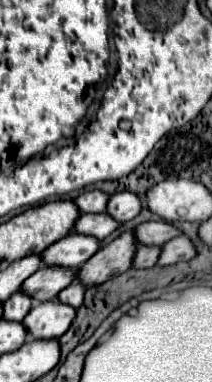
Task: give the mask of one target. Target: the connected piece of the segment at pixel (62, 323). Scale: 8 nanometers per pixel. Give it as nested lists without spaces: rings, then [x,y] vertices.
[[[37,302],[23,320],[25,330],[35,340],[59,340],[71,326],[75,310],[71,306],[61,306],[53,302]]]

